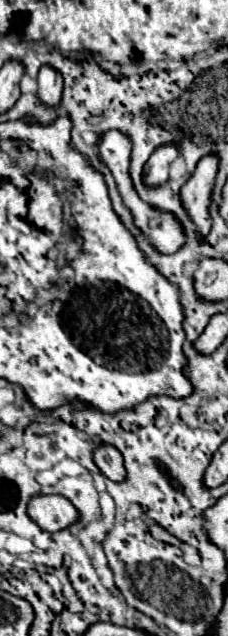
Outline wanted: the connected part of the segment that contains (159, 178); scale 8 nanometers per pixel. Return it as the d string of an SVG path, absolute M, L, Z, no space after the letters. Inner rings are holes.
M161 145L145 163L143 167L143 183L147 187L159 187L167 183L169 179L169 165L171 161L179 157L179 151L175 145Z

